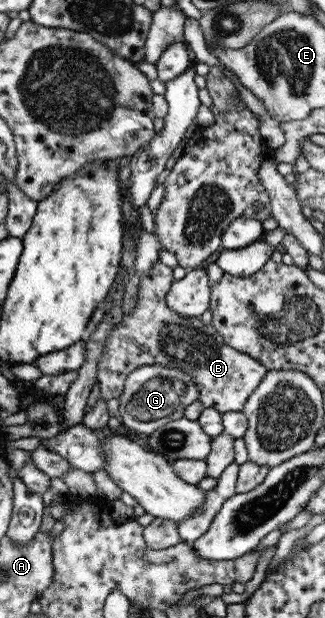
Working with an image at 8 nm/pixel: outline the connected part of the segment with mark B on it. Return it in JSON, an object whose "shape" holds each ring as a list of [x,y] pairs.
{"shape":[[[157,261],[140,277],[134,308],[110,328],[105,338],[86,407],[94,407],[98,399],[116,399],[122,393],[126,376],[139,366],[148,364],[171,366],[188,373],[190,386],[198,391],[197,402],[203,408],[220,414],[242,411],[252,390],[262,382],[266,374],[264,365],[224,344],[210,323],[203,323],[199,317],[183,317],[165,305],[165,294],[174,281],[171,270]]]}

